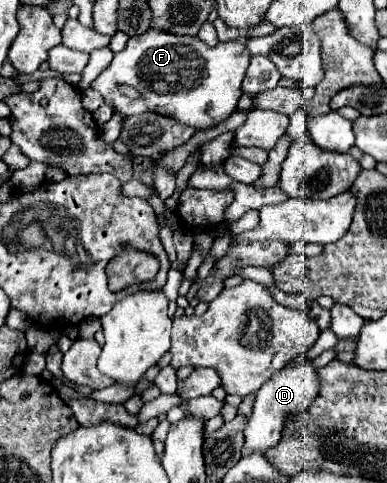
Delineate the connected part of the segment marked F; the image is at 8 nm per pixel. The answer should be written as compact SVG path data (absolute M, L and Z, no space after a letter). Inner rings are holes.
M156 28L130 38L126 48L114 54L112 64L92 82L92 88L102 94L114 112L126 116L156 112L196 130L206 130L228 120L236 110L248 62L250 52L246 52L242 40L220 42L210 48L196 36L174 36L170 32L158 32ZM122 86L136 88L140 98L128 98Z

